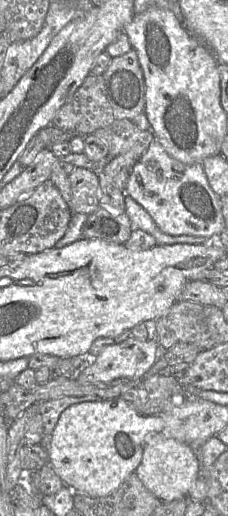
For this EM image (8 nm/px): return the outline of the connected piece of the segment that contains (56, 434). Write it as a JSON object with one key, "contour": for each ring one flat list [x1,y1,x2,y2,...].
{"contour":[[120,397,74,404,62,412,50,437,48,464,75,494,106,497,136,471,146,436,163,429,161,417,141,415]]}

